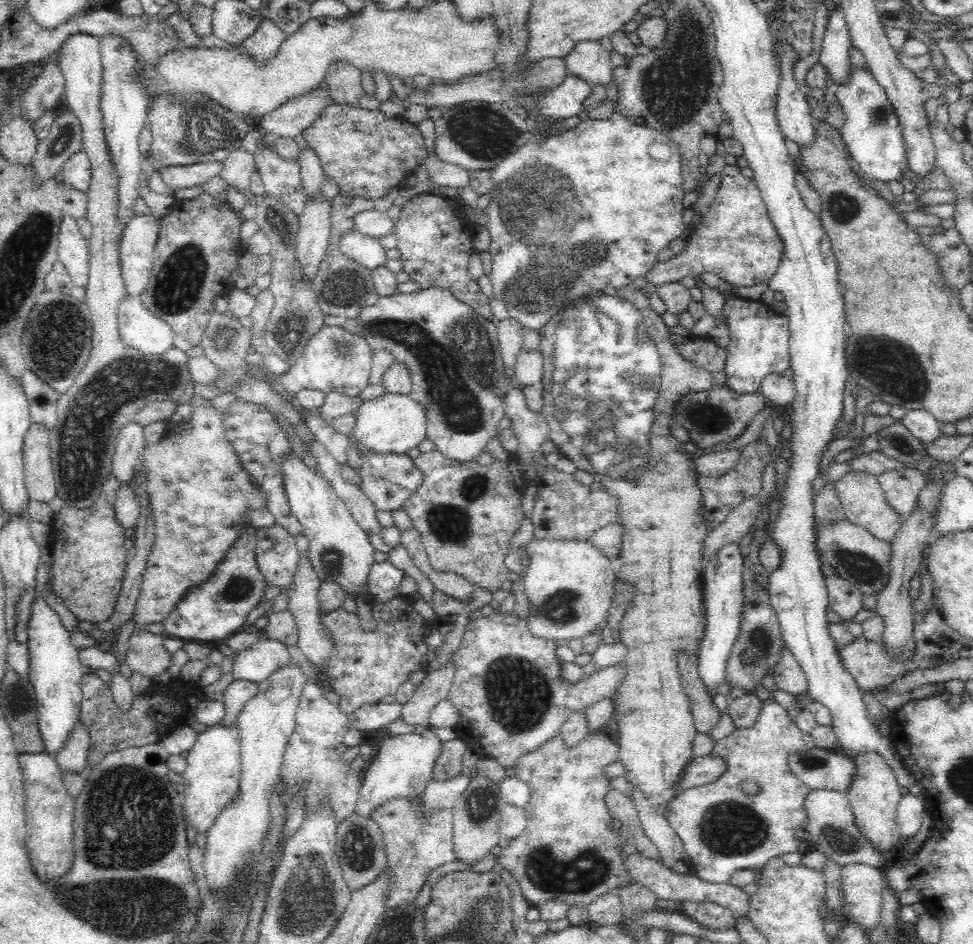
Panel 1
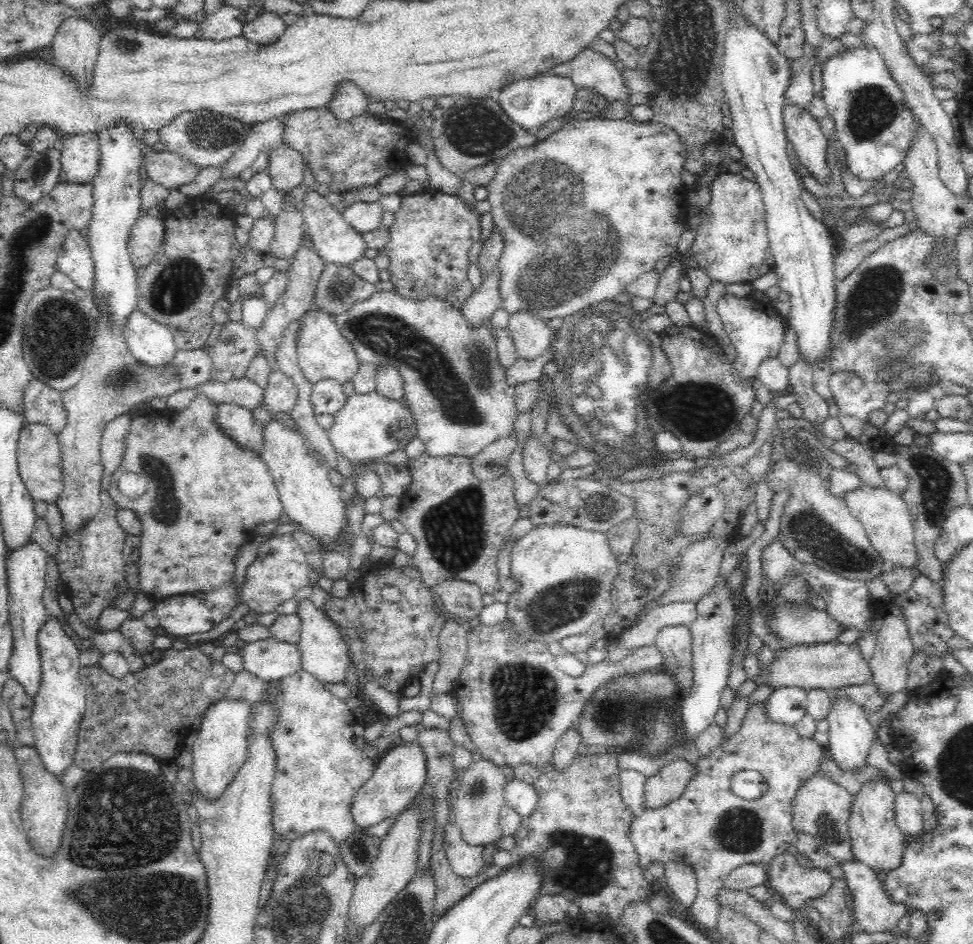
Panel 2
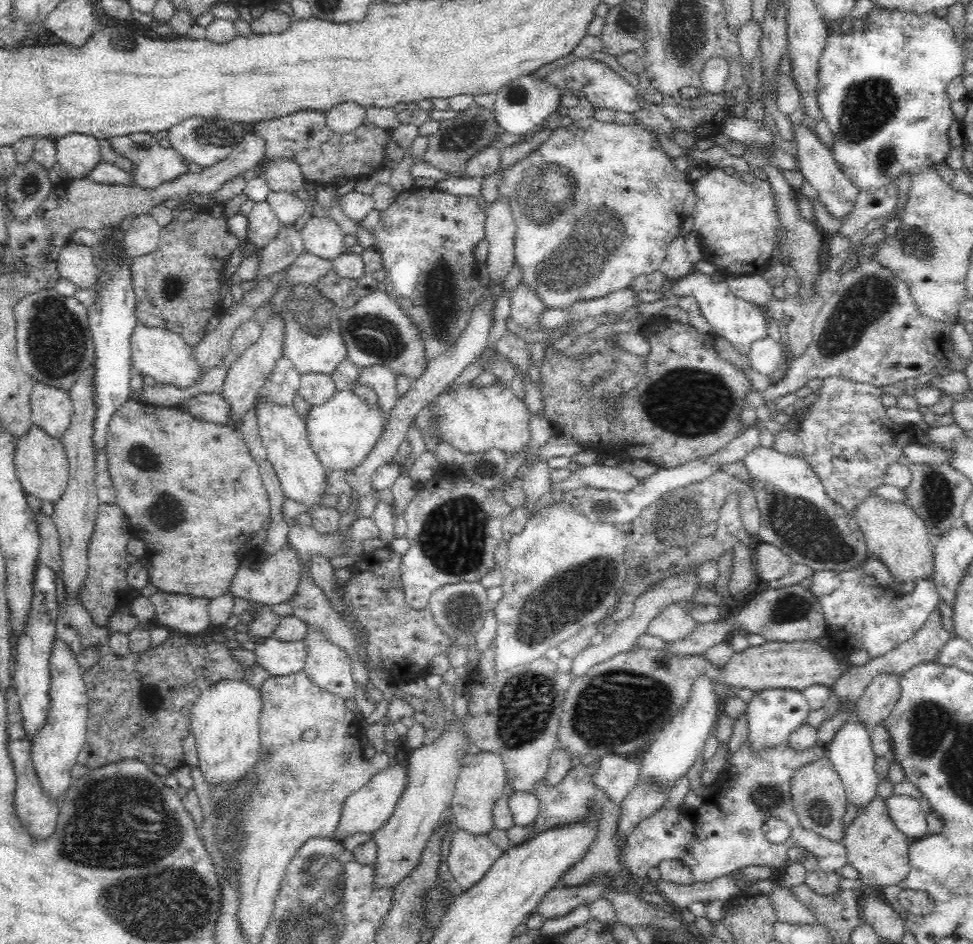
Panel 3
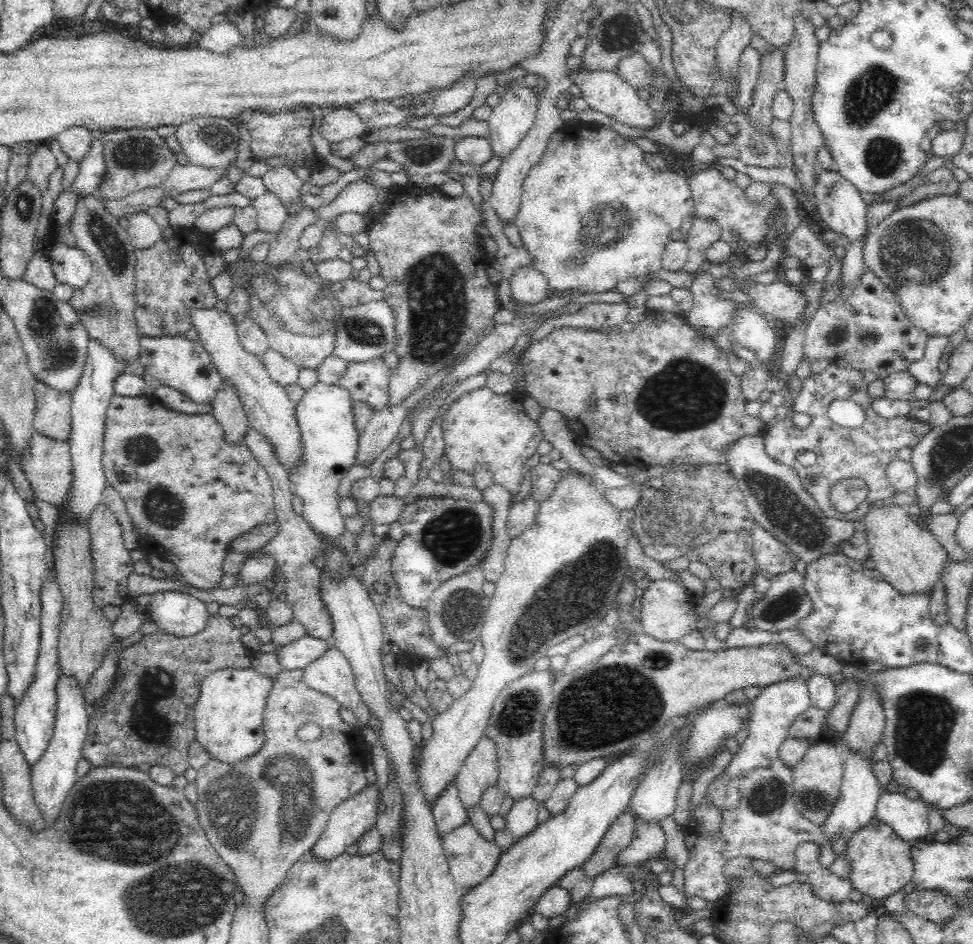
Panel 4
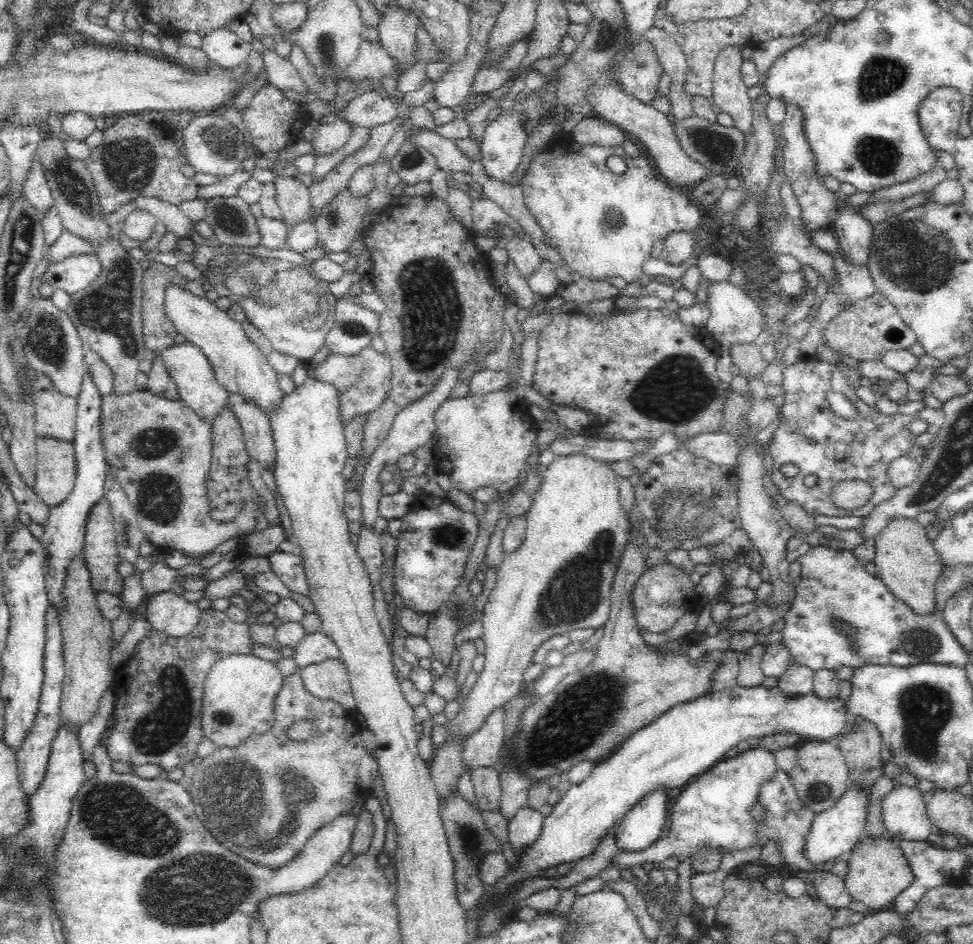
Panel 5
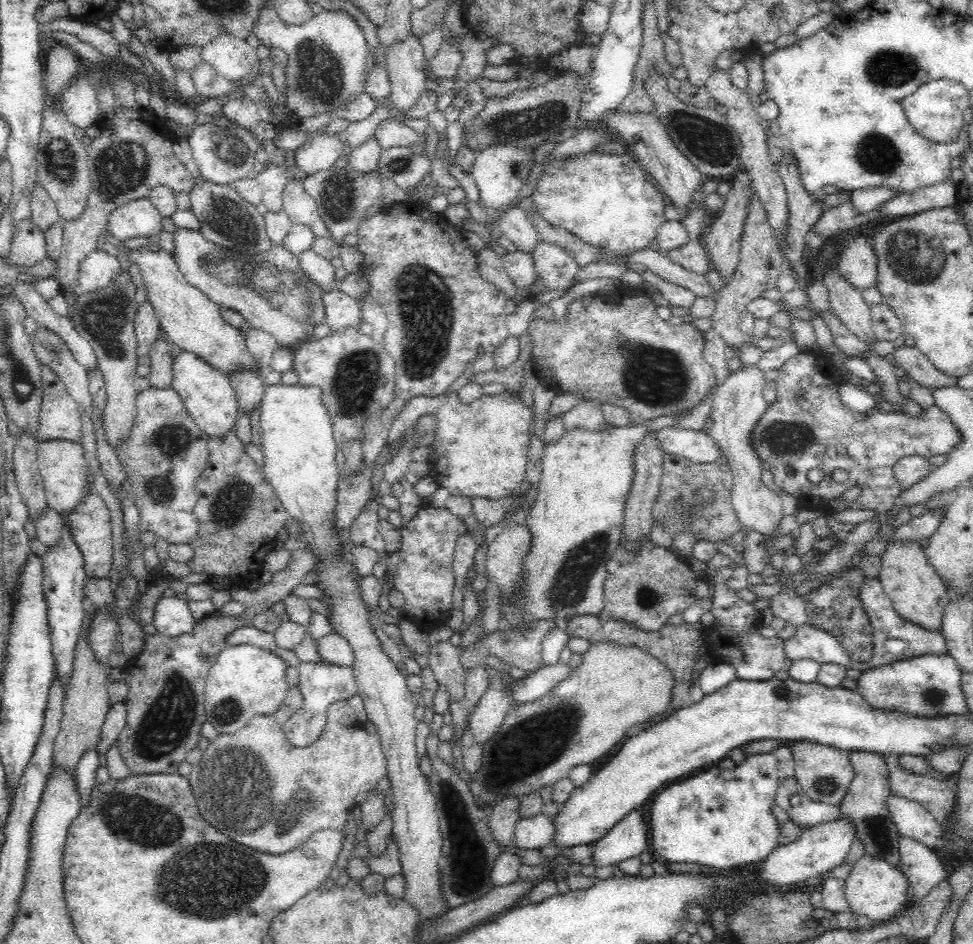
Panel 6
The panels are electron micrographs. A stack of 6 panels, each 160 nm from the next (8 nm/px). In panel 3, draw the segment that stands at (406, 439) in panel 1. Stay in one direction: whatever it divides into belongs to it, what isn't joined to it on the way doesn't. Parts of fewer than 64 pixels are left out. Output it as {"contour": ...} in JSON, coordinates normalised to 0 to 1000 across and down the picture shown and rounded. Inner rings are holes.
{"contour":[[[360,411],[341,415],[341,419],[331,428],[319,428],[311,445],[319,475],[332,493],[335,504],[339,499],[357,499],[369,494],[391,464],[399,441],[400,438],[391,434],[387,428],[380,431]]]}

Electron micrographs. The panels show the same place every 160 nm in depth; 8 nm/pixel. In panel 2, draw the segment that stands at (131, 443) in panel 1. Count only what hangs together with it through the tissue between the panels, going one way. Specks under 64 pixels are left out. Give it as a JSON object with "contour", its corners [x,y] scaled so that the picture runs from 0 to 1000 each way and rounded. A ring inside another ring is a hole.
{"contour":[[[133,438],[117,441],[111,445],[105,458],[103,468],[105,504],[103,504],[103,519],[111,519],[116,500],[124,492],[127,479],[127,462],[134,451]]]}

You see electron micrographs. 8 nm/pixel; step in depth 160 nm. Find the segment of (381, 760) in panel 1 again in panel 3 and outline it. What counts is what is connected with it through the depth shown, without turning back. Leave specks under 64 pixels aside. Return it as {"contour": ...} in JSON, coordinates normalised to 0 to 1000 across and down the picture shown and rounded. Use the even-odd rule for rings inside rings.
{"contour":[[[417,807],[398,809],[393,818],[384,820],[380,824],[380,828],[374,832],[373,835],[358,843],[351,858],[349,858],[347,875],[343,877],[343,881],[339,886],[349,894],[356,887],[363,883],[383,885],[403,864],[403,860],[415,838],[415,833],[417,833]]]}

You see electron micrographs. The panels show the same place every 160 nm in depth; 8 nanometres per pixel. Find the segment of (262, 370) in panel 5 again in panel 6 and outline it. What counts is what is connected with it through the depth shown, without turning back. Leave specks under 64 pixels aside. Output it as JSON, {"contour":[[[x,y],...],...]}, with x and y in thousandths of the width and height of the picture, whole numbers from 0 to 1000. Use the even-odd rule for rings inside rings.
{"contour":[[[129,261],[127,262],[133,266],[134,279],[138,279],[146,291],[148,306],[151,308],[151,318],[157,324],[160,338],[176,364],[181,364],[187,372],[202,375],[231,397],[234,397],[234,394],[245,392],[245,390],[260,390],[261,394],[265,394],[263,385],[259,380],[259,374],[255,373],[253,361],[247,355],[246,350],[229,340],[226,326],[222,324],[222,321],[218,320],[206,306],[191,299],[177,269],[164,263],[153,266],[149,263],[133,264]]]}

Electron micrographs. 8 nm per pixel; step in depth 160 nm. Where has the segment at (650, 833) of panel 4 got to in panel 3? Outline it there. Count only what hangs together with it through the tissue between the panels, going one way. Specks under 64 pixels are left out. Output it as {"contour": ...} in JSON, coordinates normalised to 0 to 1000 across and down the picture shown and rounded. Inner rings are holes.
{"contour":[[[769,786],[748,805],[743,823],[732,832],[726,832],[724,843],[717,845],[713,839],[707,839],[703,851],[690,858],[676,857],[670,864],[659,869],[654,877],[645,882],[643,894],[637,903],[639,916],[653,926],[653,928],[665,928],[667,919],[677,917],[677,913],[687,910],[699,910],[709,918],[711,934],[732,934],[739,928],[748,927],[765,919],[766,917],[789,917],[791,919],[808,918],[810,912],[809,903],[814,897],[824,897],[834,903],[840,910],[843,919],[849,924],[860,924],[867,915],[872,915],[868,896],[863,891],[853,890],[839,883],[835,879],[826,877],[822,873],[821,864],[818,862],[816,849],[813,841],[813,824],[816,817],[822,811],[837,807],[848,801],[845,788],[839,788],[825,796],[810,791],[810,786],[785,793],[784,796],[773,796]],[[789,867],[800,867],[812,876],[812,888],[804,894],[791,892],[784,880],[784,875]]]}

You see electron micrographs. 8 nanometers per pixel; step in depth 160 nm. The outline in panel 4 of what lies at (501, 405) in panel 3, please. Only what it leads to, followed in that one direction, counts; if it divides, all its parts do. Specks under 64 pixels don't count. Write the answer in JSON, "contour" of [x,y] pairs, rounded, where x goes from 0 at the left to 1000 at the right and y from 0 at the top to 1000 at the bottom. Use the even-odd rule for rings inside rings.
{"contour":[[[495,409],[474,418],[467,425],[455,440],[454,460],[456,465],[456,480],[465,498],[477,499],[481,503],[488,501],[491,494],[498,494],[506,501],[506,512],[518,514],[526,524],[529,524],[538,508],[538,497],[541,489],[553,477],[553,469],[558,465],[557,454],[539,436],[536,418],[529,415],[510,417],[506,412]]]}

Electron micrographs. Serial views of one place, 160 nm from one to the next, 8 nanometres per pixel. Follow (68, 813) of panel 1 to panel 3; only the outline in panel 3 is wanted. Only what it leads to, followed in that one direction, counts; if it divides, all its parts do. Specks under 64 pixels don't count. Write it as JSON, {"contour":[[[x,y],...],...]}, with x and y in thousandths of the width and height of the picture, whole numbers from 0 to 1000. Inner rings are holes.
{"contour":[[[29,783],[9,784],[8,800],[14,810],[14,820],[16,821],[16,836],[14,841],[14,858],[18,863],[20,870],[26,875],[28,880],[37,891],[48,889],[57,880],[59,868],[63,864],[64,855],[62,850],[48,846],[42,837],[42,833],[33,809],[32,789]]]}

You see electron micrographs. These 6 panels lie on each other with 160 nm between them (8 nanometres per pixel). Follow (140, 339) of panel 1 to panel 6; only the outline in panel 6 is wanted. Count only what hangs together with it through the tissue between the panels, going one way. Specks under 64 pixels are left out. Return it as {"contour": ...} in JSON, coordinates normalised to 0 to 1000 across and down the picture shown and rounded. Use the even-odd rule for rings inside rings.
{"contour":[[[186,372],[181,379],[178,379],[178,405],[176,410],[186,419],[189,430],[194,434],[199,447],[216,465],[228,464],[236,457],[242,458],[240,451],[247,441],[243,414],[237,409],[234,397],[231,397],[227,392],[220,390],[198,373]]]}

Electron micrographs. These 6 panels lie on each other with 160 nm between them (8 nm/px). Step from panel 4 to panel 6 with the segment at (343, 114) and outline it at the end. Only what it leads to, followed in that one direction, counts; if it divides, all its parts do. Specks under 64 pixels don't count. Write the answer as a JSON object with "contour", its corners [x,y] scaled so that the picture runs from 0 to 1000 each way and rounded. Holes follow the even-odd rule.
{"contour":[[[350,142],[329,143],[321,145],[317,151],[311,153],[302,160],[303,174],[314,185],[337,180],[348,172],[355,159],[351,156]]]}

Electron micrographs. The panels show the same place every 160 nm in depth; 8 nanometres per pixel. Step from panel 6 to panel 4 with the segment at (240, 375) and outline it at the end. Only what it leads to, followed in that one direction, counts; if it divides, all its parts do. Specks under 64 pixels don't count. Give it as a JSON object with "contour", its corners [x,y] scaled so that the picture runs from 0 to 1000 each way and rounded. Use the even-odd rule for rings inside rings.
{"contour":[[[255,449],[249,468],[255,474],[259,484],[262,485],[269,496],[273,497],[277,505],[283,528],[280,542],[283,544],[286,553],[288,553],[286,566],[268,581],[255,585],[251,593],[257,593],[257,591],[267,588],[280,588],[284,597],[288,600],[292,607],[294,637],[300,643],[302,656],[313,663],[317,673],[323,676],[340,678],[343,662],[339,658],[337,646],[335,646],[331,635],[329,635],[329,605],[321,596],[325,589],[329,589],[333,585],[335,573],[329,571],[329,567],[312,552],[312,548],[309,544],[304,544],[300,539],[301,525],[300,517],[298,517],[298,512],[296,512],[296,500],[292,493],[286,488],[283,475],[272,465],[272,462],[267,460],[258,449]]]}

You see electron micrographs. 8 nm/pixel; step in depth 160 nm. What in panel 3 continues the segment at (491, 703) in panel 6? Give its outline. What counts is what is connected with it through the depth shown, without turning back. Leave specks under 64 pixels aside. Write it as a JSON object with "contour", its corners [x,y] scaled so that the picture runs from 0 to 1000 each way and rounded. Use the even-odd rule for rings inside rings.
{"contour":[[[493,796],[481,802],[481,806],[473,815],[466,845],[464,846],[462,862],[470,876],[480,879],[483,883],[497,883],[508,877],[506,856],[518,843],[520,817],[515,801],[510,798]]]}

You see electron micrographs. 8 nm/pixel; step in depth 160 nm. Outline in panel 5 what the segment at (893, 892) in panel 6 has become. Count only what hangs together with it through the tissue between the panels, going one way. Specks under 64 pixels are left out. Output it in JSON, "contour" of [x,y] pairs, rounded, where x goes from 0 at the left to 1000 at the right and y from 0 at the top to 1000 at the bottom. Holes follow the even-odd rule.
{"contour":[[[913,886],[887,887],[880,896],[872,903],[872,924],[868,928],[868,940],[876,953],[886,956],[891,960],[892,966],[900,966],[915,962],[921,948],[937,936],[937,921],[925,901],[923,892]]]}

